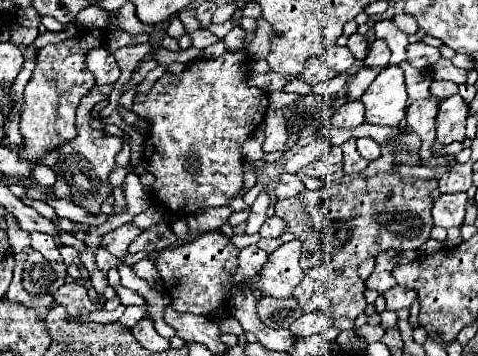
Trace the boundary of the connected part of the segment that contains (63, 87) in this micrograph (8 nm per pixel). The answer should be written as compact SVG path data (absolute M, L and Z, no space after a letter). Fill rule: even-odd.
M90 28L60 44L48 44L38 50L38 60L36 60L32 80L28 82L24 90L26 102L24 102L22 118L20 118L20 134L24 142L22 142L20 160L38 164L48 152L76 138L76 124L74 124L76 106L96 84L92 72L88 72L84 64L84 56L92 48L104 46L106 34L108 34L106 30L102 32L100 28Z

